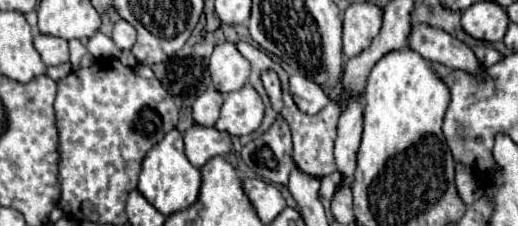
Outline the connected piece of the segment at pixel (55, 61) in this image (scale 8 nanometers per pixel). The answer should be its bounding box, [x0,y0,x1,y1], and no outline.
[33,33,69,67]

